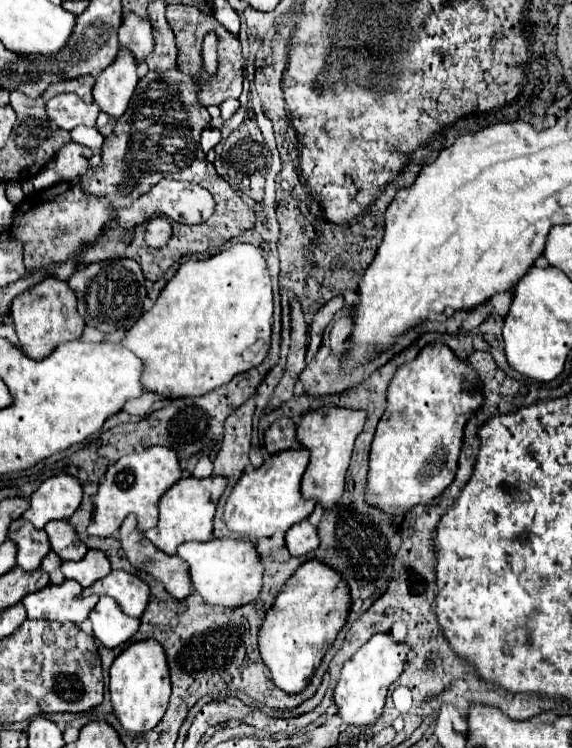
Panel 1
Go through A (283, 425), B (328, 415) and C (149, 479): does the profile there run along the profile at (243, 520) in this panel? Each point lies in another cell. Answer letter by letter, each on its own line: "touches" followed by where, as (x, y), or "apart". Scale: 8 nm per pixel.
A: touches (284, 450)
B: touches (303, 473)
C: apart

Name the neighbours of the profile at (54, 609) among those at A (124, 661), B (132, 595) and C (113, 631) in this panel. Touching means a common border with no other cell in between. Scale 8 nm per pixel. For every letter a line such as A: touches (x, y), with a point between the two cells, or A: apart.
A: apart
B: touches (88, 595)
C: touches (94, 606)

